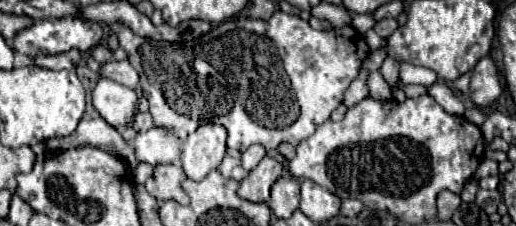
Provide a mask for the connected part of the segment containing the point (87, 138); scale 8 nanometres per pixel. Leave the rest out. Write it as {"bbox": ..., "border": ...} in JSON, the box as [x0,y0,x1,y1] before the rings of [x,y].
{"bbox":[69,116,139,169],"border":[[[82,116],[81,123],[77,125],[75,133],[69,137],[71,145],[91,145],[97,149],[103,149],[115,157],[119,157],[129,169],[135,169],[139,161],[135,159],[131,143],[127,143],[117,129],[113,129],[105,119],[97,116],[97,119]]]}

